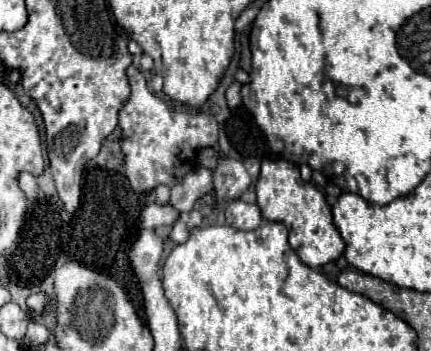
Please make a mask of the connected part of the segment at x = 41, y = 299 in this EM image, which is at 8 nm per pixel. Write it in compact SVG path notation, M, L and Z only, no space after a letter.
M33 294L33 296L27 298L27 306L37 310L37 312L43 312L49 302L51 302L51 298L47 294Z

